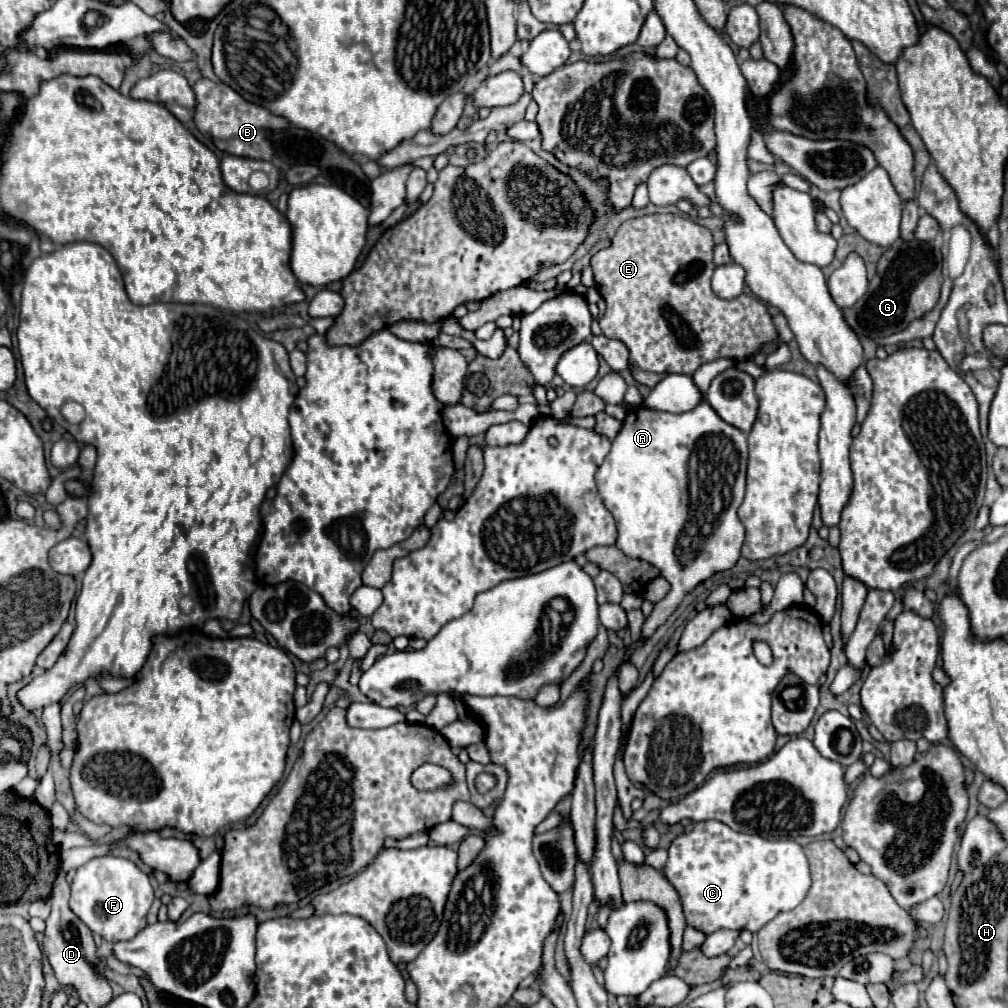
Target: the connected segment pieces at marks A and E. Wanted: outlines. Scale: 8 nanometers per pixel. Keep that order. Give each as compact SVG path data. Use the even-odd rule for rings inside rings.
M701 402L701 406L695 410L683 414L651 408L631 408L627 412L623 428L611 444L611 452L595 474L595 482L605 506L615 516L619 550L631 558L641 558L657 566L661 570L661 576L671 584L671 590L663 600L655 604L651 616L643 624L639 640L627 648L623 662L629 662L631 654L641 648L661 624L665 624L665 620L677 610L689 592L693 592L713 574L729 570L737 564L745 540L745 526L737 516L737 510L745 496L745 442L745 432L723 422L707 402Z
M651 214L627 220L619 226L611 246L599 250L591 258L595 284L607 302L599 326L607 338L617 338L629 348L629 370L639 384L655 388L665 374L693 374L705 362L729 358L745 362L753 358L765 344L777 342L779 334L767 304L753 294L741 294L725 300L711 290L713 262L713 234L679 214Z

